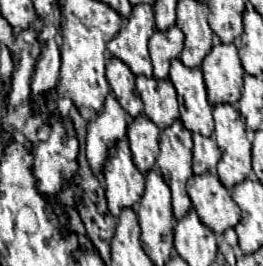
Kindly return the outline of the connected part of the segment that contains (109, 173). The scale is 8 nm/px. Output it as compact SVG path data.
M127 139L119 141L105 163L105 183L107 183L107 203L113 217L125 207L133 207L143 191L145 191L145 177L133 167L131 151Z

